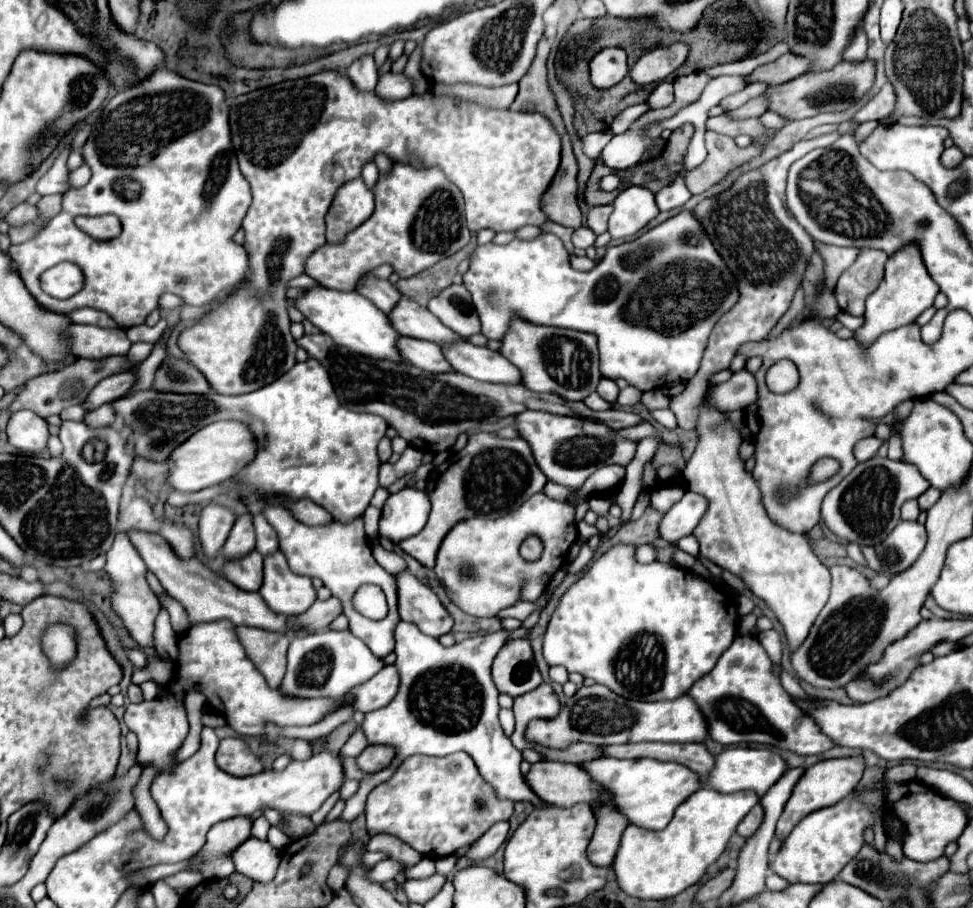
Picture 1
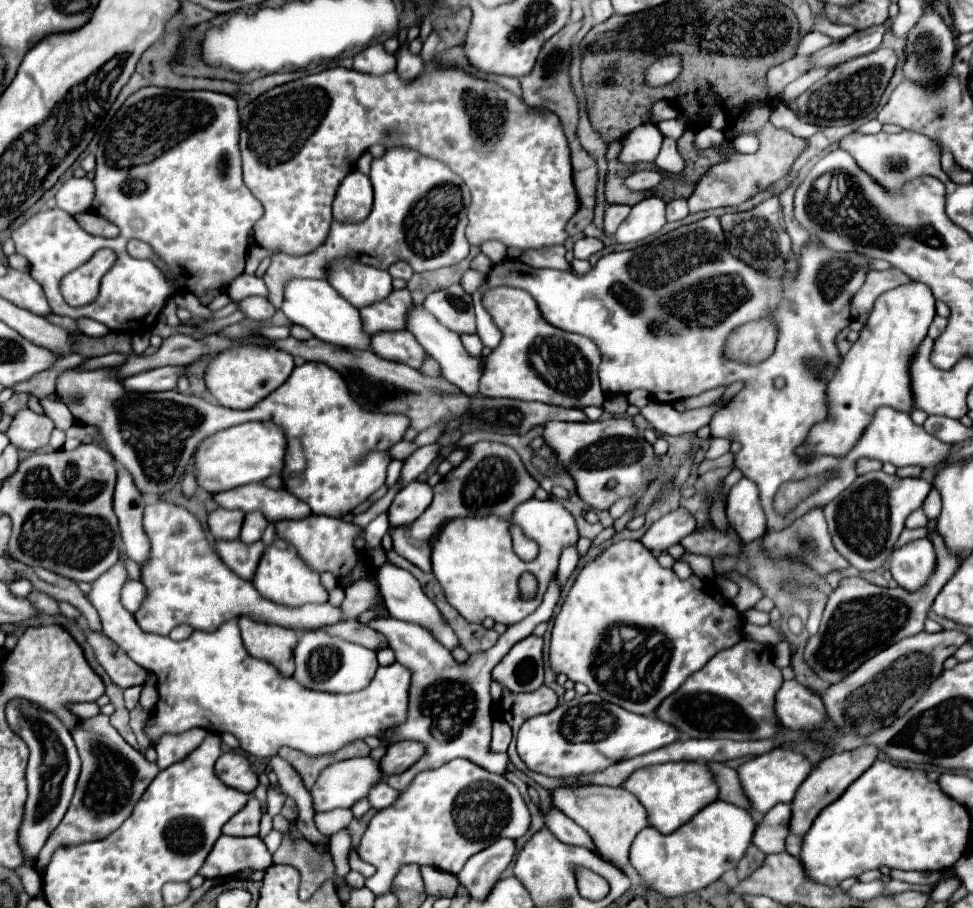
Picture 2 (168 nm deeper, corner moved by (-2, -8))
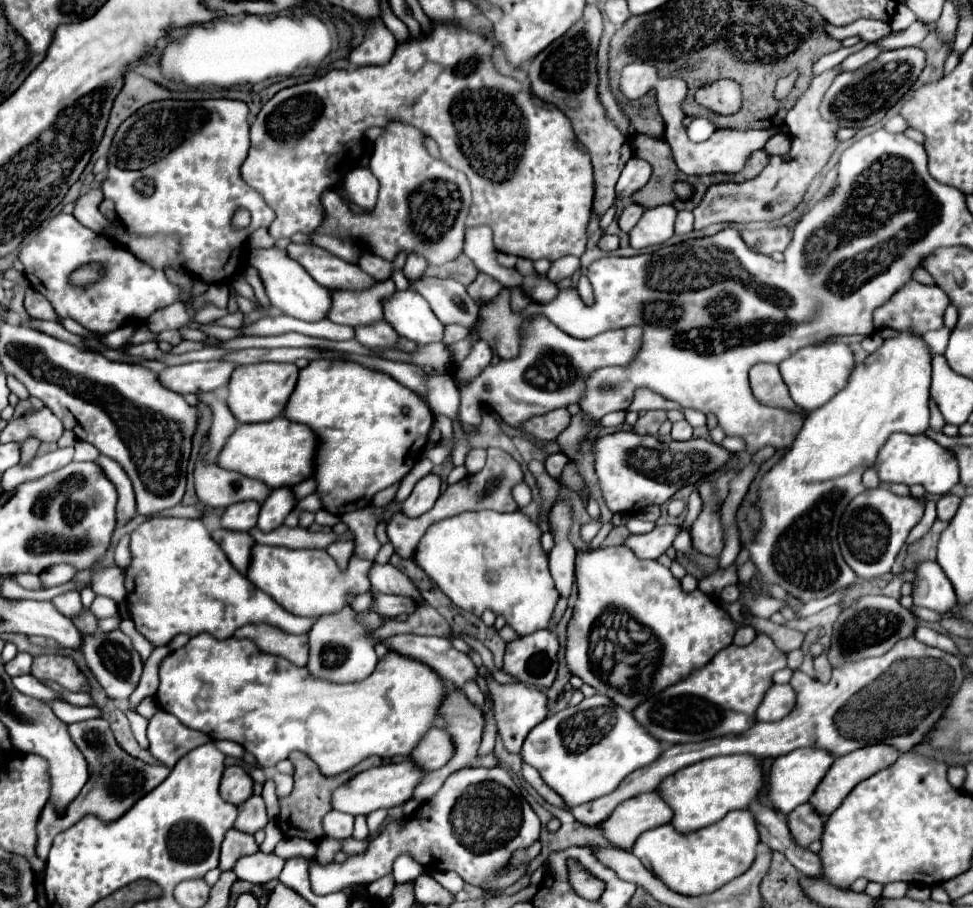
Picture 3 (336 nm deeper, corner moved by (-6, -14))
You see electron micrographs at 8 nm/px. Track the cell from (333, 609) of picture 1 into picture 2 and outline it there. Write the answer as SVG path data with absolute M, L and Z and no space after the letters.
M361 580L345 590L345 600L341 602L339 608L343 608L343 612L347 612L347 620L353 620L359 614L363 614L365 610L369 610L375 596L377 596L377 586L369 580Z

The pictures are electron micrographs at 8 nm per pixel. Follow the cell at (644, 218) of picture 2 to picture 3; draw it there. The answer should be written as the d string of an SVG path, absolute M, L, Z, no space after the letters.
M657 206L657 208L645 210L643 218L629 232L631 246L641 250L647 246L665 244L673 236L675 216L677 216L675 206Z

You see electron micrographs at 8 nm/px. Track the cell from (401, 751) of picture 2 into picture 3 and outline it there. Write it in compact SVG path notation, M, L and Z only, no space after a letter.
M431 728L427 732L427 738L423 738L423 742L417 744L411 758L431 772L445 766L453 754L455 748L451 734L447 734L443 728Z

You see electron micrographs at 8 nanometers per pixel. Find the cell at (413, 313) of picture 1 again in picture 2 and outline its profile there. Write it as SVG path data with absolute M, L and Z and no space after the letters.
M403 288L403 290L393 290L387 300L371 304L359 312L365 322L365 330L369 334L375 334L387 330L407 330L405 320L409 320L411 310L413 310L411 294L407 288Z

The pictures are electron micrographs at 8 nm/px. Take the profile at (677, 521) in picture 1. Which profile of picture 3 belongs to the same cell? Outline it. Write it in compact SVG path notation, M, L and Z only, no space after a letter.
M655 526L651 532L647 534L631 534L623 546L631 548L631 552L637 556L637 558L643 558L643 560L657 560L671 544L673 544L673 538L677 536L679 528L677 526Z

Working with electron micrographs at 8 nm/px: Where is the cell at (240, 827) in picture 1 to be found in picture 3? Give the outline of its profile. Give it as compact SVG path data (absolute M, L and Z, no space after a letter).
M251 796L247 802L239 806L239 816L235 820L235 828L247 834L255 834L257 830L265 828L267 824L267 812L265 802L261 796Z

